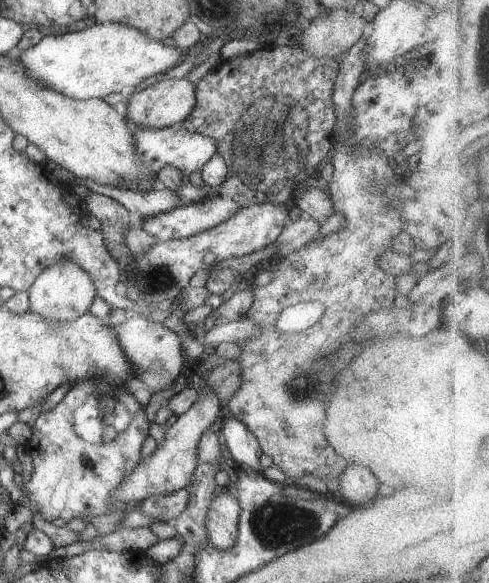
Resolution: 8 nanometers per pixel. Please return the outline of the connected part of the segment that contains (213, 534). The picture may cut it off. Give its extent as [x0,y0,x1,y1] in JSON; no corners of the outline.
[205,487,240,551]

